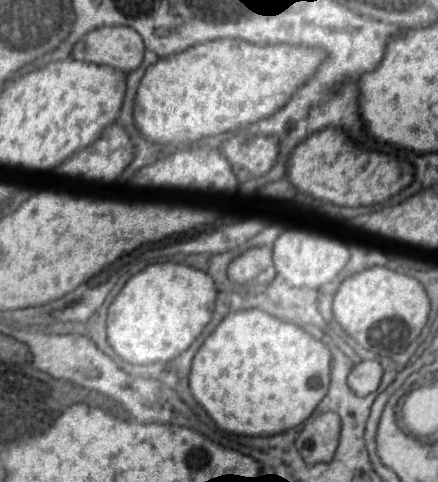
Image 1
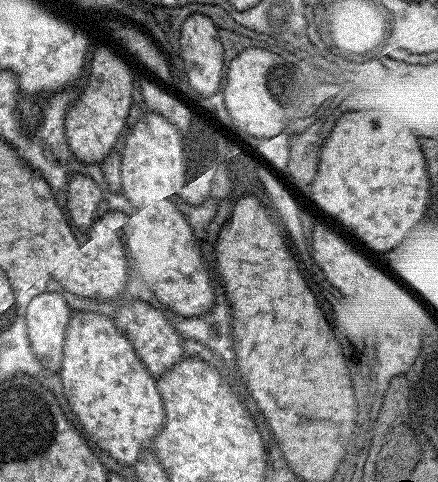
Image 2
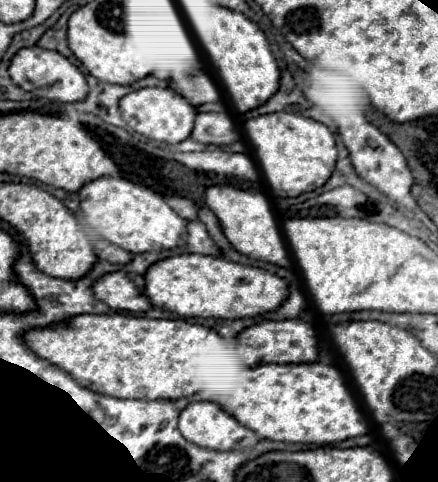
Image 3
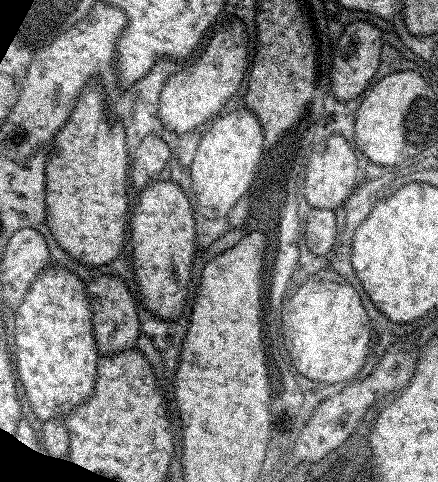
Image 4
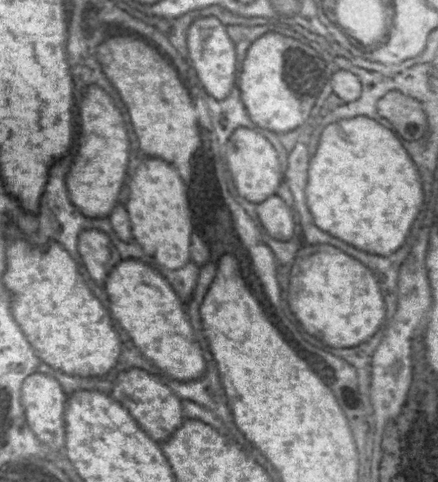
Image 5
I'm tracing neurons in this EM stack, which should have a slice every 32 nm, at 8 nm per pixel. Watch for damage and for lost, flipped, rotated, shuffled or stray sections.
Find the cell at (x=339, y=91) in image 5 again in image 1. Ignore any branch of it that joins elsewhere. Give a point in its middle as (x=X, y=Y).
(x=365, y=377)

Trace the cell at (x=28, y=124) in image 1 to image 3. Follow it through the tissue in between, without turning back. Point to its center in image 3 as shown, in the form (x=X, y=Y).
(x=317, y=402)

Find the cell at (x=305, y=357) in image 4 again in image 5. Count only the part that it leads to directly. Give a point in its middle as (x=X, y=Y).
(x=334, y=297)

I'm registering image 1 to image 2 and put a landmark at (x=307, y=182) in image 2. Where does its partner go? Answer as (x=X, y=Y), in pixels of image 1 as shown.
(x=264, y=305)

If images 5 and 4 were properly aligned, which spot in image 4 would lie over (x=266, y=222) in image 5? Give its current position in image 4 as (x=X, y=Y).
(x=309, y=230)

